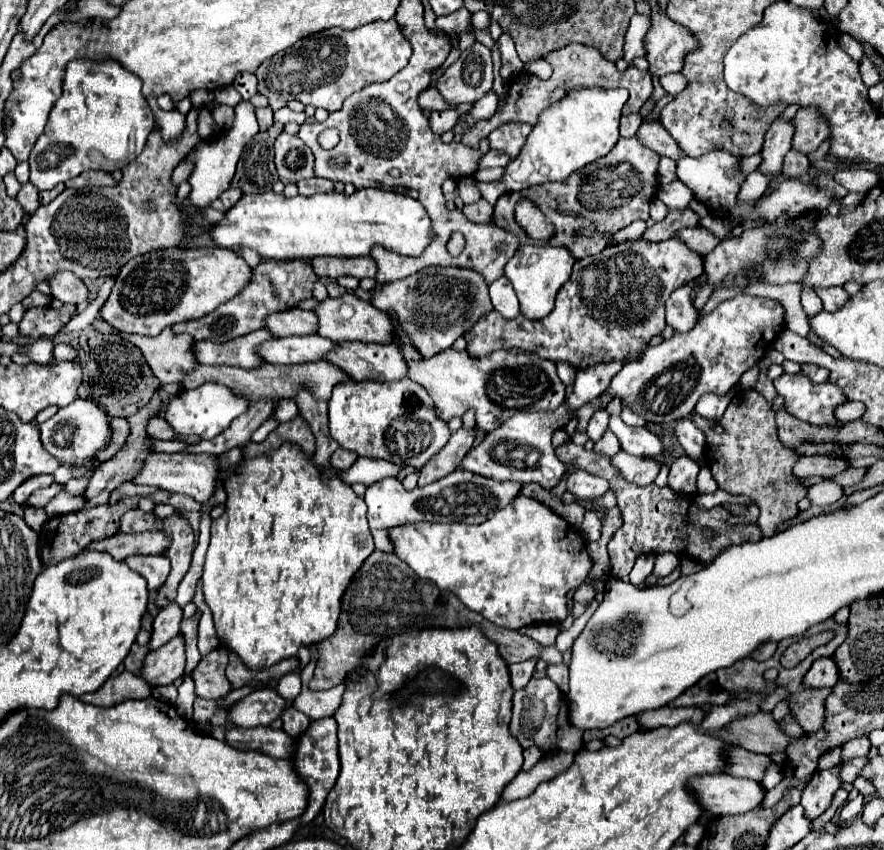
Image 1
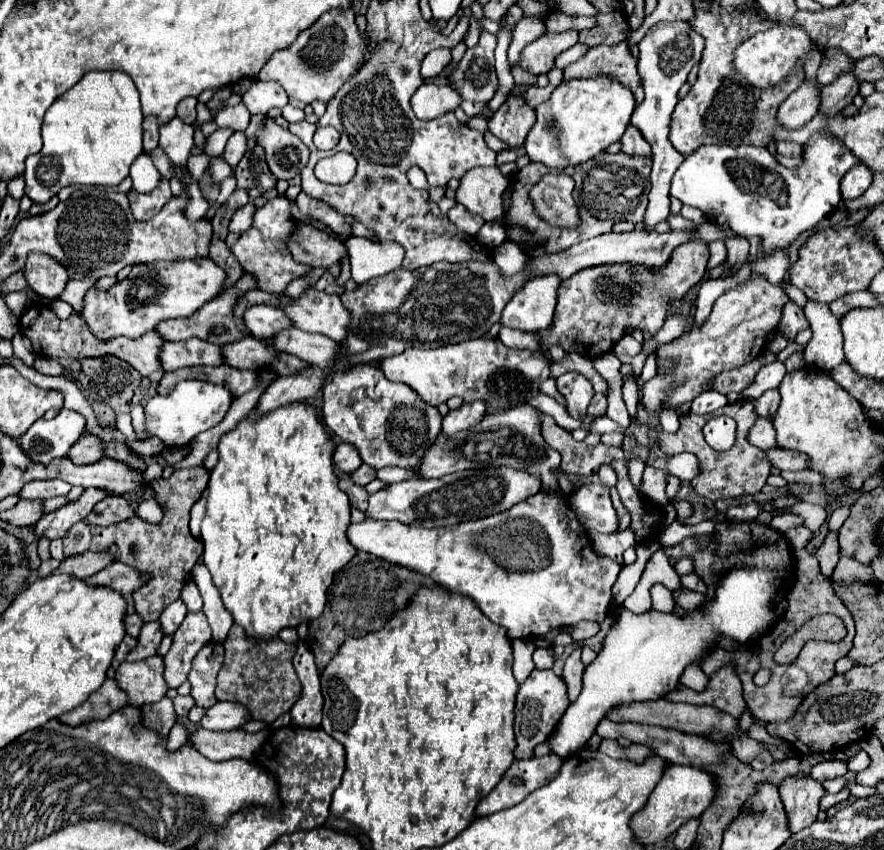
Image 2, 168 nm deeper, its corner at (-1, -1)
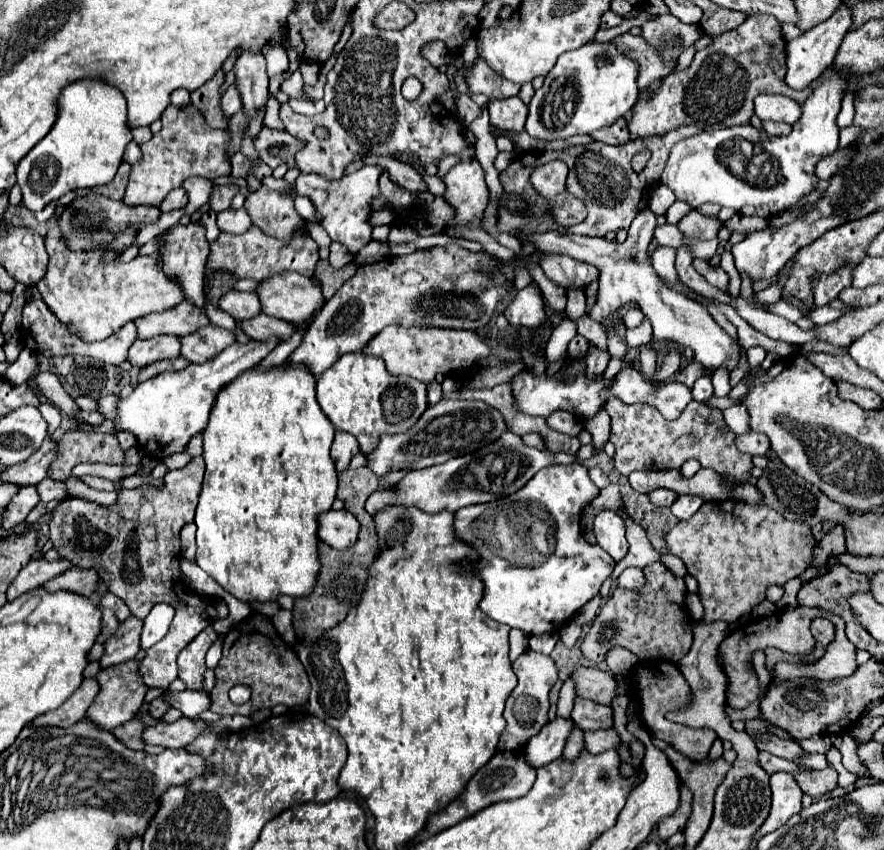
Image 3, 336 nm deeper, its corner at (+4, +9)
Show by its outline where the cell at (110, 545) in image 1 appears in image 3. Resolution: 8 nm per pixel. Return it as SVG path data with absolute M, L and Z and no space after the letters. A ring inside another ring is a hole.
M61 559L61 561L29 561L19 575L13 579L13 583L7 589L7 601L17 599L19 595L25 595L29 589L37 589L41 587L45 581L49 581L51 577L63 573L65 569L73 567L69 561Z

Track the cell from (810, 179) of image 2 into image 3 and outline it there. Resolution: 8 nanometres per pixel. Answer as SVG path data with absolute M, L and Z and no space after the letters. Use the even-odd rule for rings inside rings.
M831 67L829 75L823 79L821 85L813 89L813 93L803 103L803 115L793 125L793 131L787 137L769 137L761 139L755 135L751 143L759 143L763 151L771 159L771 185L769 187L755 187L753 183L739 179L733 175L721 159L721 151L727 149L731 141L741 139L741 127L729 127L723 131L707 131L693 137L687 137L673 145L669 151L667 165L661 175L661 183L667 185L679 201L689 203L697 209L703 203L719 203L721 207L731 207L741 215L757 215L757 217L775 217L777 213L787 211L793 203L797 203L803 195L813 191L817 177L813 175L815 163L821 157L827 157L837 151L839 143L839 127L835 117L841 111L841 101L847 91L847 77L845 73L837 73Z

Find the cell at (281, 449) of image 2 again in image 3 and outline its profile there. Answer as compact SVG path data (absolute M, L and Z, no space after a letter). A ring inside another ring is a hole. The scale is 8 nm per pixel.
M283 363L273 369L261 371L261 369L247 369L243 371L233 383L225 385L225 389L219 391L211 415L209 425L203 431L203 459L205 459L205 481L199 495L199 505L195 513L195 525L197 525L197 565L209 573L223 589L233 593L235 597L251 603L251 601L275 601L277 595L289 595L289 597L305 597L313 591L317 571L319 571L319 555L317 555L317 517L323 511L331 509L331 503L335 501L337 491L337 471L335 463L329 457L329 447L333 441L333 425L327 419L327 415L321 411L319 403L315 401L315 375L309 371L307 365L301 363Z

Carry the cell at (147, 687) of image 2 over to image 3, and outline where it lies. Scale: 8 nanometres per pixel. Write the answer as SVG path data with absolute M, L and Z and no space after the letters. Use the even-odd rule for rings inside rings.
M125 661L121 665L113 665L113 667L107 667L103 671L99 671L95 675L95 679L99 681L99 693L93 701L93 705L89 707L87 711L87 719L97 725L99 729L105 729L105 731L113 731L115 727L127 723L129 719L135 717L137 709L143 705L143 697L145 697L145 683L141 681L139 673L137 673L137 661Z

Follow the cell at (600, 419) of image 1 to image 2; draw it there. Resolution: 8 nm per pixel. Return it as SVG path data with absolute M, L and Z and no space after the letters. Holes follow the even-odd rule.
M596 393L592 403L588 405L588 415L590 417L602 417L606 413L606 395L600 395Z

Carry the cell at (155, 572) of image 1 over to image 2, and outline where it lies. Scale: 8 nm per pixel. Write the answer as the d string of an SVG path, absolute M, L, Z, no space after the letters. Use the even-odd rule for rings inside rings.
M114 561L106 569L88 577L86 583L108 585L126 595L126 593L134 593L138 587L142 587L142 583L146 583L146 575L142 575L142 571L134 571L134 567L126 567L124 563Z

